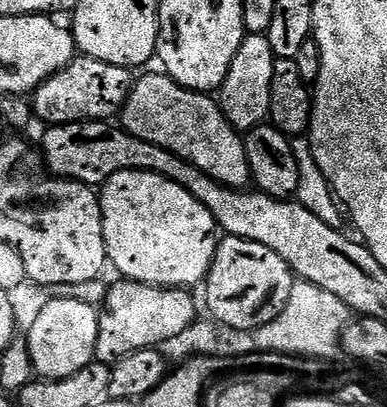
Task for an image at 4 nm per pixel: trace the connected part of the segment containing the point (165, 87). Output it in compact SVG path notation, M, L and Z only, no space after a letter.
M165 72L146 74L135 81L130 90L128 100L122 106L120 125L132 136L140 140L148 140L152 144L160 144L160 148L168 148L176 156L196 164L200 172L212 176L225 186L246 188L251 185L250 165L246 159L246 144L243 135L231 126L230 122L222 115L222 107L209 93L197 90L185 90L179 82L173 82L170 75Z

